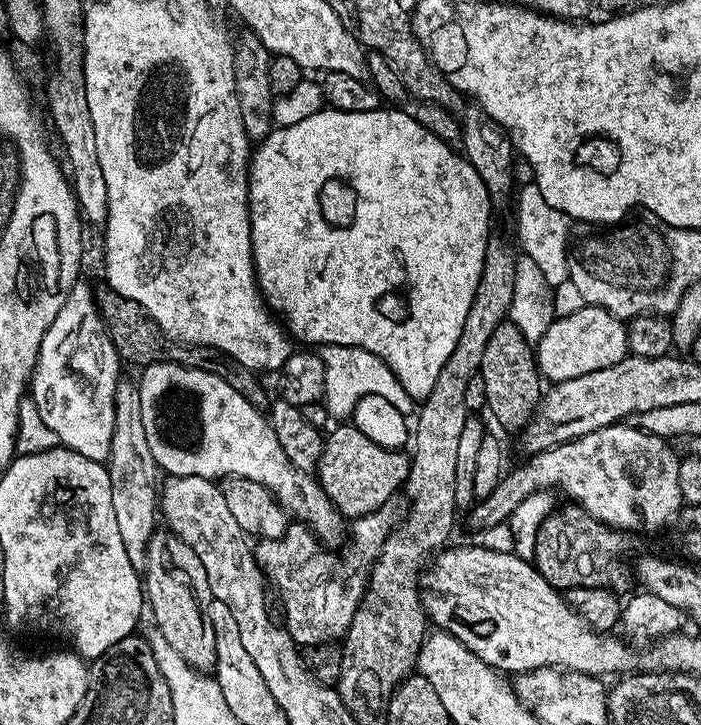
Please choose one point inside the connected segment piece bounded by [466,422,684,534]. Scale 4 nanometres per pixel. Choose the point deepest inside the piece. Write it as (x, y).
(624, 477)

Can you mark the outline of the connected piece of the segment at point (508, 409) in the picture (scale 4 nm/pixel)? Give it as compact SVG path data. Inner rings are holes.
M511 322L500 324L494 334L490 334L490 342L486 342L486 354L482 354L482 362L478 375L486 382L486 408L492 411L492 416L508 432L519 433L536 413L542 397L542 377L536 367L534 348L530 341Z

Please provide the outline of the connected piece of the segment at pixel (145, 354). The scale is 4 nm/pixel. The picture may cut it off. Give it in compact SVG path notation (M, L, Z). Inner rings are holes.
M107 286L97 287L96 308L100 312L100 317L104 319L106 330L110 334L110 338L114 342L117 352L120 353L121 361L128 362L133 360L139 366L147 366L157 362L171 362L181 364L187 368L207 368L215 369L217 366L216 359L218 353L214 348L202 348L199 346L185 346L177 344L174 340L169 340L167 336L161 332L142 306L138 306L138 302L130 302L126 298L122 298L122 294L118 294L113 288Z

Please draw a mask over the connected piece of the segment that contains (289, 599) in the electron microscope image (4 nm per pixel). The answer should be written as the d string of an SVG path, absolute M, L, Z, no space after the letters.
M403 499L388 500L378 510L365 516L355 517L350 524L350 544L356 551L349 570L336 557L335 551L320 543L311 528L299 522L289 523L283 536L273 540L261 540L255 545L254 555L260 570L267 581L280 591L284 603L284 614L288 618L286 627L292 633L297 645L331 644L339 641L350 630L354 614L366 595L370 580L366 575L364 563L375 561L389 534L400 527L406 515Z

